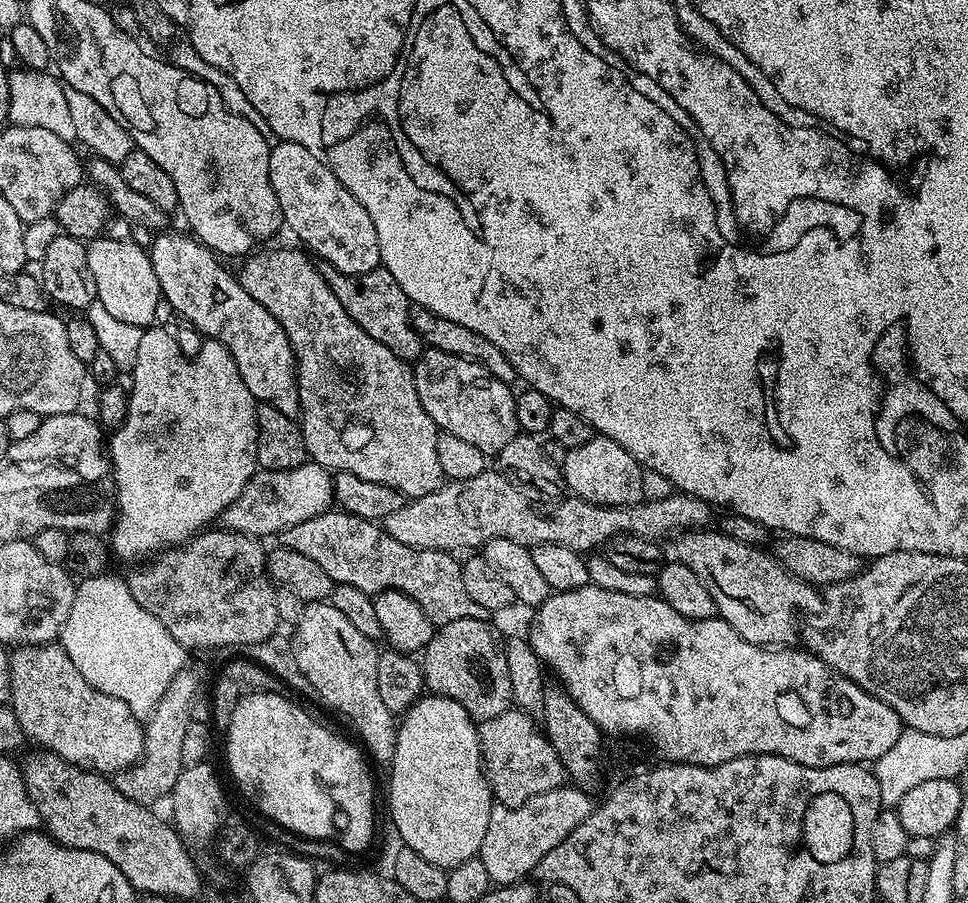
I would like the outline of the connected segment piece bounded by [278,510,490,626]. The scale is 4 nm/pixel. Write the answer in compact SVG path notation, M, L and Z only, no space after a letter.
M329 510L298 526L290 526L279 533L279 547L289 548L318 562L326 570L329 581L357 587L369 594L394 590L414 598L418 606L430 618L433 626L458 622L462 618L488 620L490 614L470 594L466 594L466 582L462 582L462 564L451 552L435 552L402 546L390 538L379 523L363 520L354 513Z

